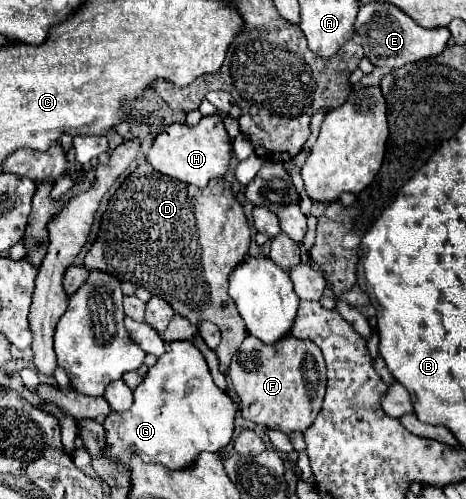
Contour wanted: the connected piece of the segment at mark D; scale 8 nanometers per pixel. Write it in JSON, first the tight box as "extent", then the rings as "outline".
{"extent":[84,87,252,375],"outline":[[[152,87],[122,111],[126,111],[126,117],[118,121],[112,131],[124,141],[140,141],[140,167],[136,167],[110,197],[98,239],[90,247],[84,267],[148,289],[152,295],[166,299],[176,313],[194,325],[198,325],[198,321],[216,323],[222,333],[216,355],[226,375],[232,355],[248,335],[228,295],[228,275],[248,257],[252,239],[242,205],[224,179],[212,181],[206,189],[198,189],[156,173],[146,163],[146,151],[152,147],[156,135],[170,123],[184,123],[184,113],[172,111]]]}

